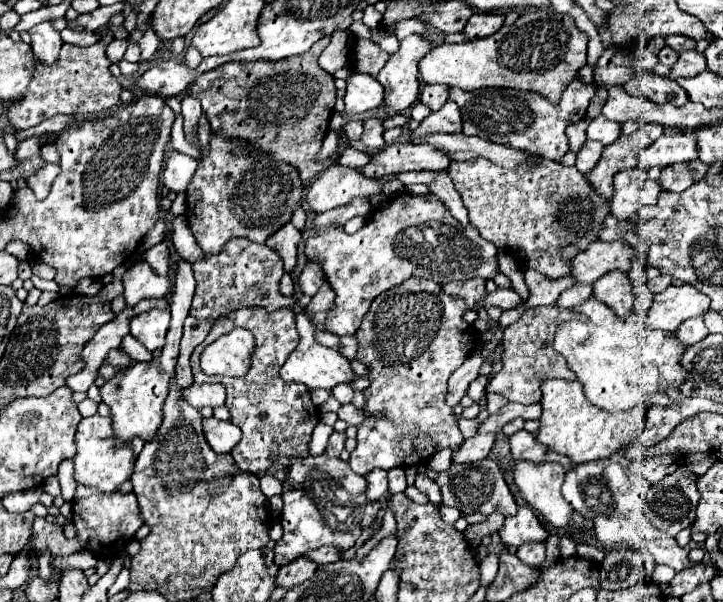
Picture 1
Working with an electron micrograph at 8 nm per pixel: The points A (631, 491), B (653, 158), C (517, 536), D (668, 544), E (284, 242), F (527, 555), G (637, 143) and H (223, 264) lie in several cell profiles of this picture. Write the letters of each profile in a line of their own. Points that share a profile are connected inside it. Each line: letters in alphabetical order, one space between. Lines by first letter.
A D
B
C
E
F
G
H

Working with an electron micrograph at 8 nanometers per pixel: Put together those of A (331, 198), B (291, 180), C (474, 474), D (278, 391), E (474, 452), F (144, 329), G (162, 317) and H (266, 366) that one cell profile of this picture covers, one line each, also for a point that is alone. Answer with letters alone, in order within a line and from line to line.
A
B
C
D H
E
F G

